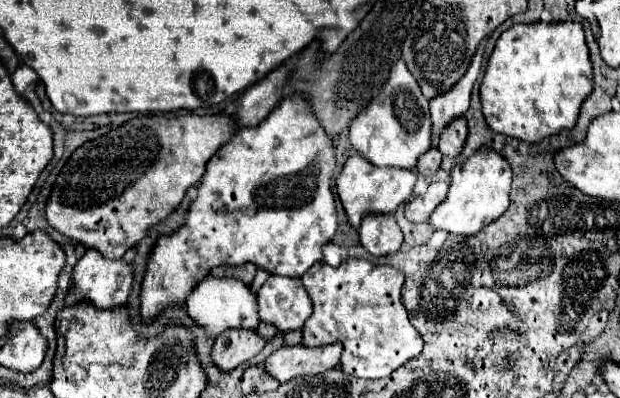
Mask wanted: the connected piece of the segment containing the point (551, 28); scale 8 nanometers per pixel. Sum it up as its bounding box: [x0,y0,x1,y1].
[481,21,593,143]

